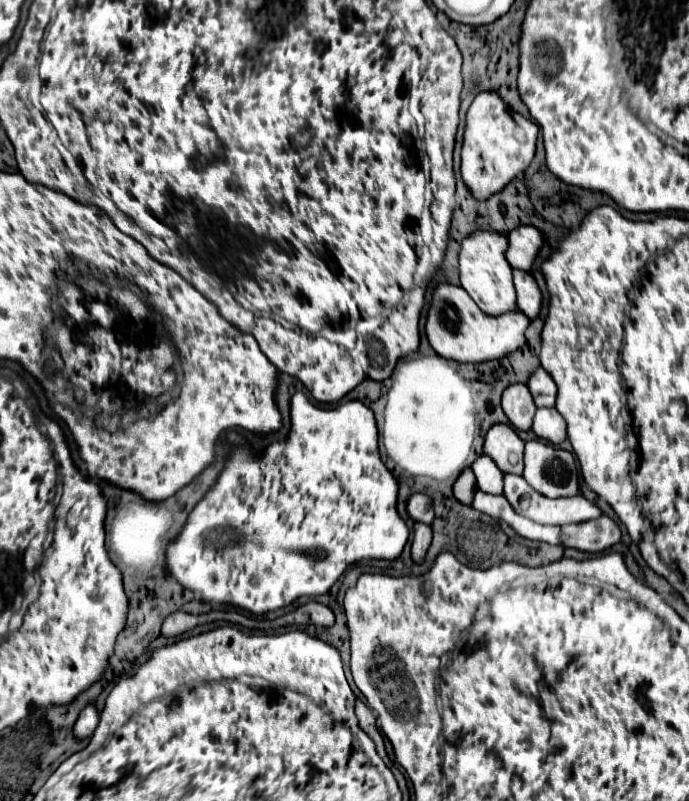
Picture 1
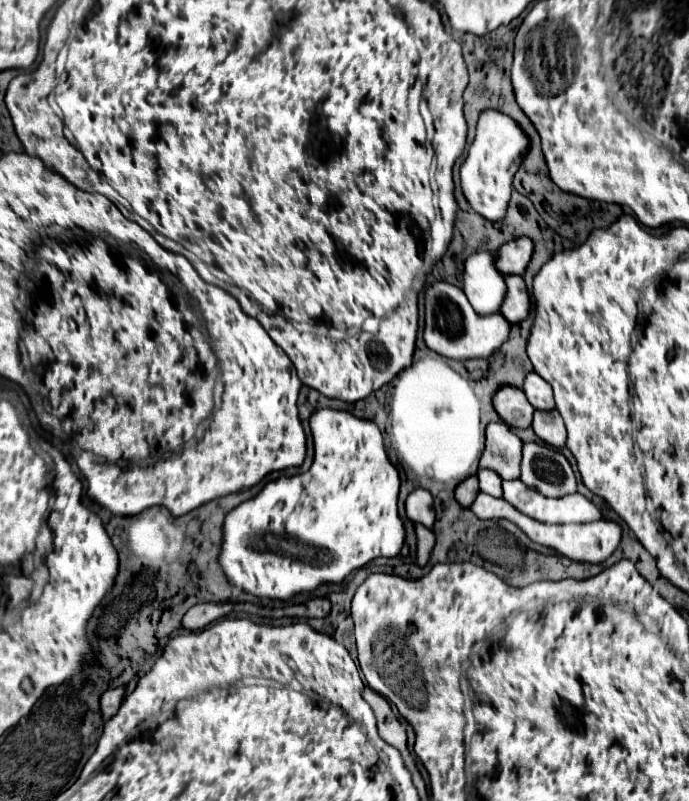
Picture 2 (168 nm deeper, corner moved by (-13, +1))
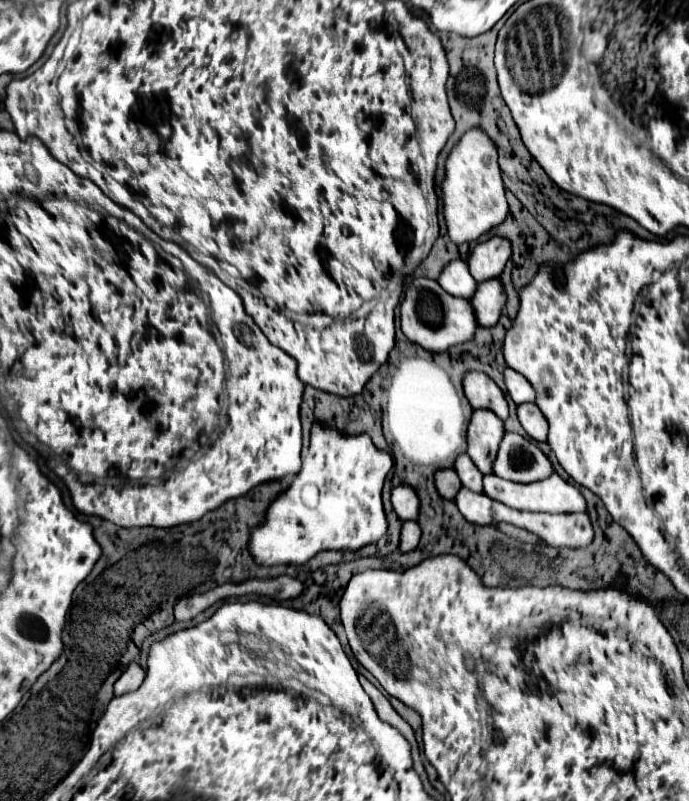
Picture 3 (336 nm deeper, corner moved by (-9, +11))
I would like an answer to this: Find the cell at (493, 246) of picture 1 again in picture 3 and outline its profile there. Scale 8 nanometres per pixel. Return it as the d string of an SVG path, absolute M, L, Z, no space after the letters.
M454 259L448 263L438 277L438 283L456 297L470 299L476 293L476 279L472 279L472 273L468 271L468 259Z

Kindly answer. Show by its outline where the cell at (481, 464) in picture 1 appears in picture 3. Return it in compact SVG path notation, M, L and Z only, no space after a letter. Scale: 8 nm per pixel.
M466 453L458 455L458 459L454 463L454 469L456 469L456 473L458 473L464 487L468 487L476 493L484 493L484 487L482 487L482 477L484 475L480 475L478 467L472 463L472 459L468 459Z

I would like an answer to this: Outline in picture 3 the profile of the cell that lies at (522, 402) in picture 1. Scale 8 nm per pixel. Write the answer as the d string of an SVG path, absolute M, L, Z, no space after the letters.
M466 373L464 393L474 409L490 409L502 421L508 419L508 399L504 391L486 373Z

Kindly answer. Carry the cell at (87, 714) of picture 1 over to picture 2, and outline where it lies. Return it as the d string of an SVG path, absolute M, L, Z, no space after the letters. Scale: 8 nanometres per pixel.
M124 687L108 689L104 693L104 697L100 699L100 707L102 707L102 713L104 713L104 721L108 721L110 717L116 715L116 711L120 709L120 705L124 701L124 695L126 695L126 689Z

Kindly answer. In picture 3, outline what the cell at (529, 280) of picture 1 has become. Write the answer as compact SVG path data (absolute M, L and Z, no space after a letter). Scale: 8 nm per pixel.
M500 277L480 283L478 291L470 301L476 309L476 317L482 327L496 325L502 315L502 309L506 307L506 291Z

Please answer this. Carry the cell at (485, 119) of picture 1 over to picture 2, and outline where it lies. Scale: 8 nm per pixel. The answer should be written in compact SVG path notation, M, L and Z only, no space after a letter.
M484 111L480 115L474 143L468 147L468 155L460 167L460 185L468 205L486 221L500 221L506 215L512 177L520 167L520 157L528 149L526 133L520 133L520 127L496 111Z

